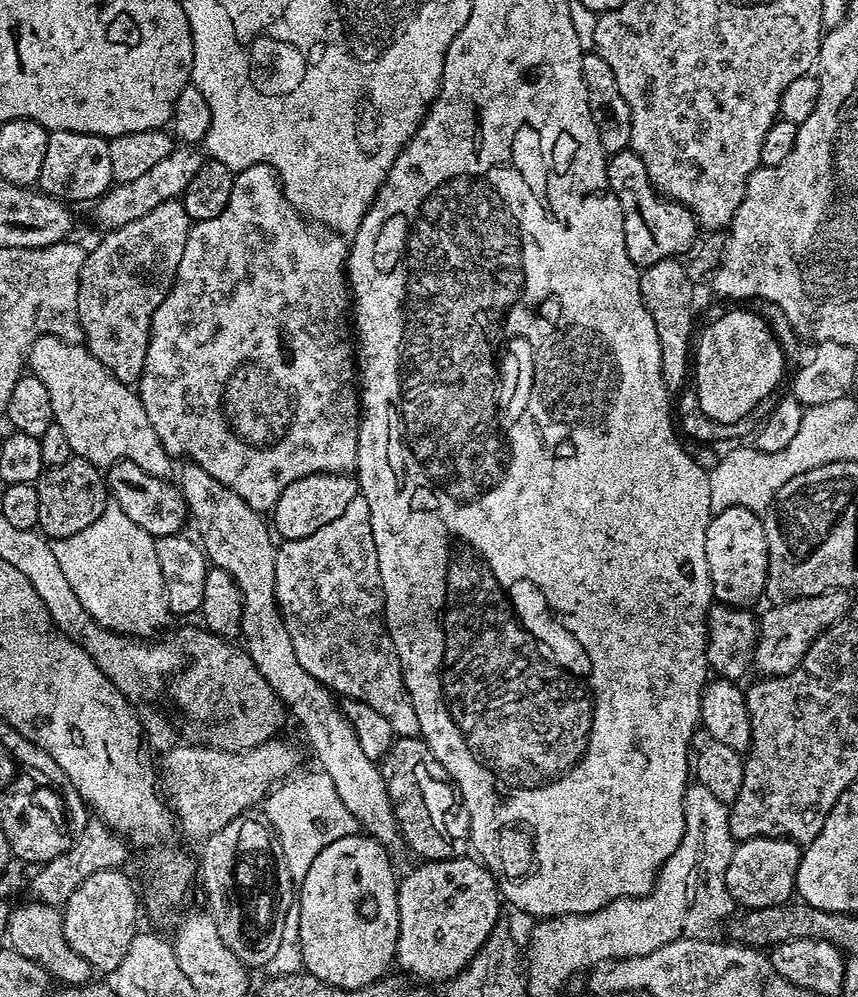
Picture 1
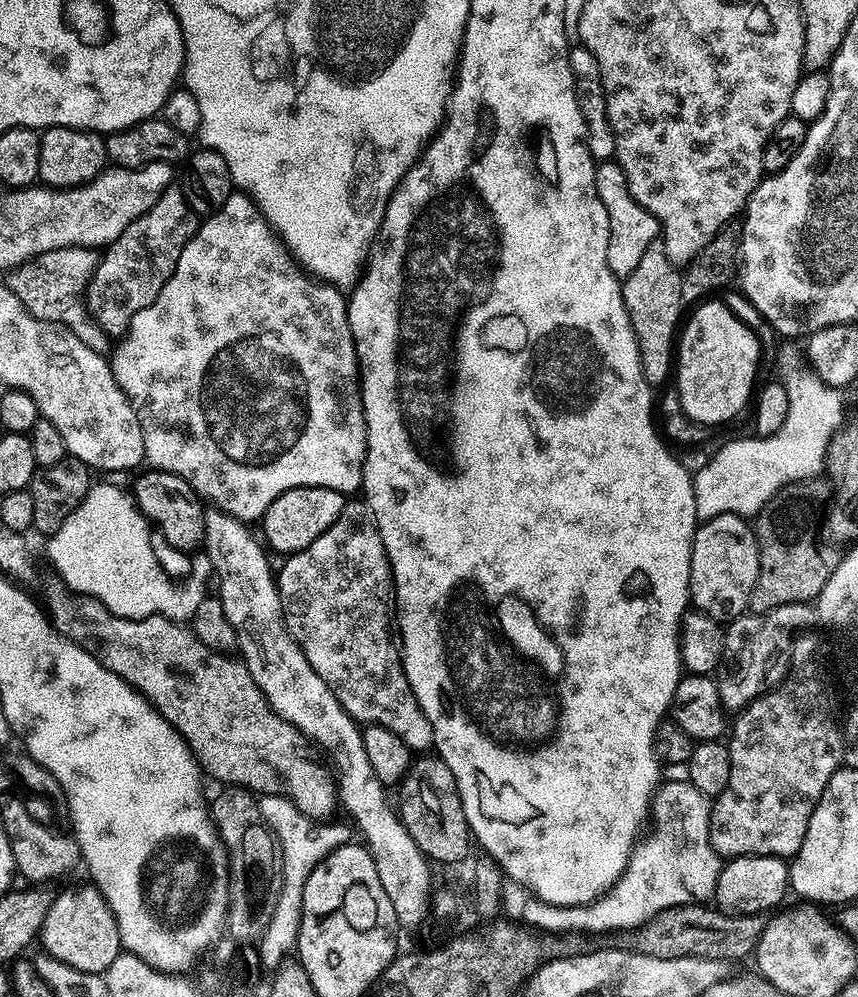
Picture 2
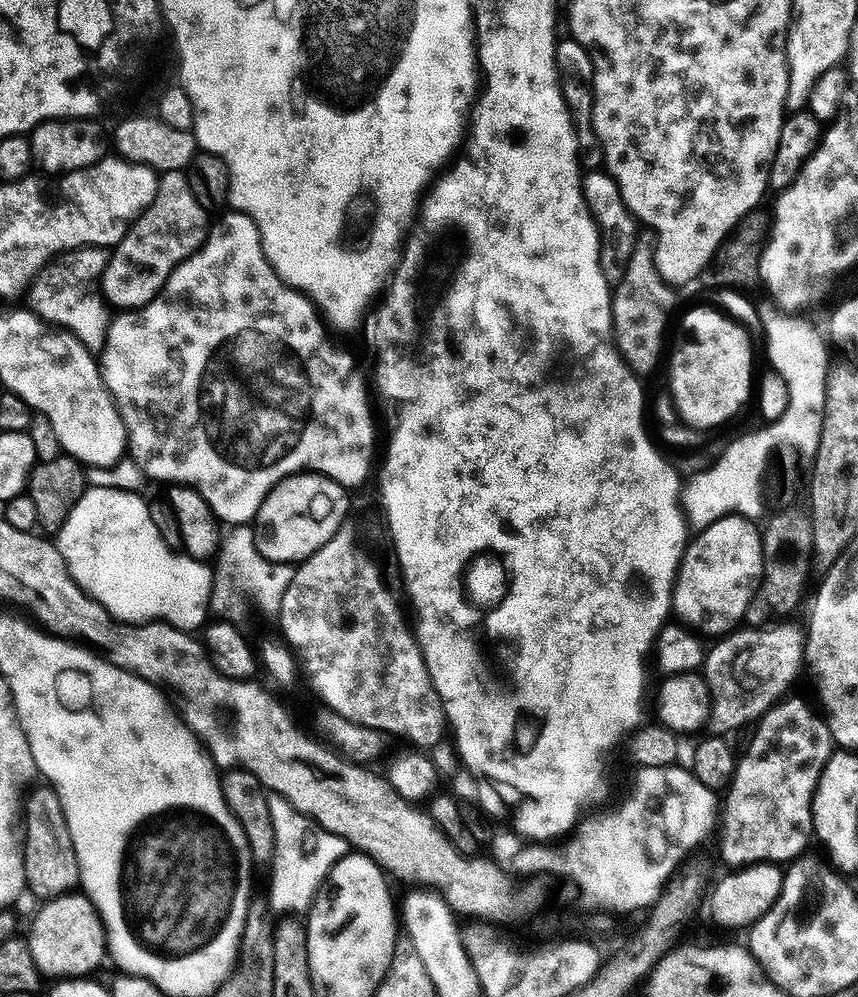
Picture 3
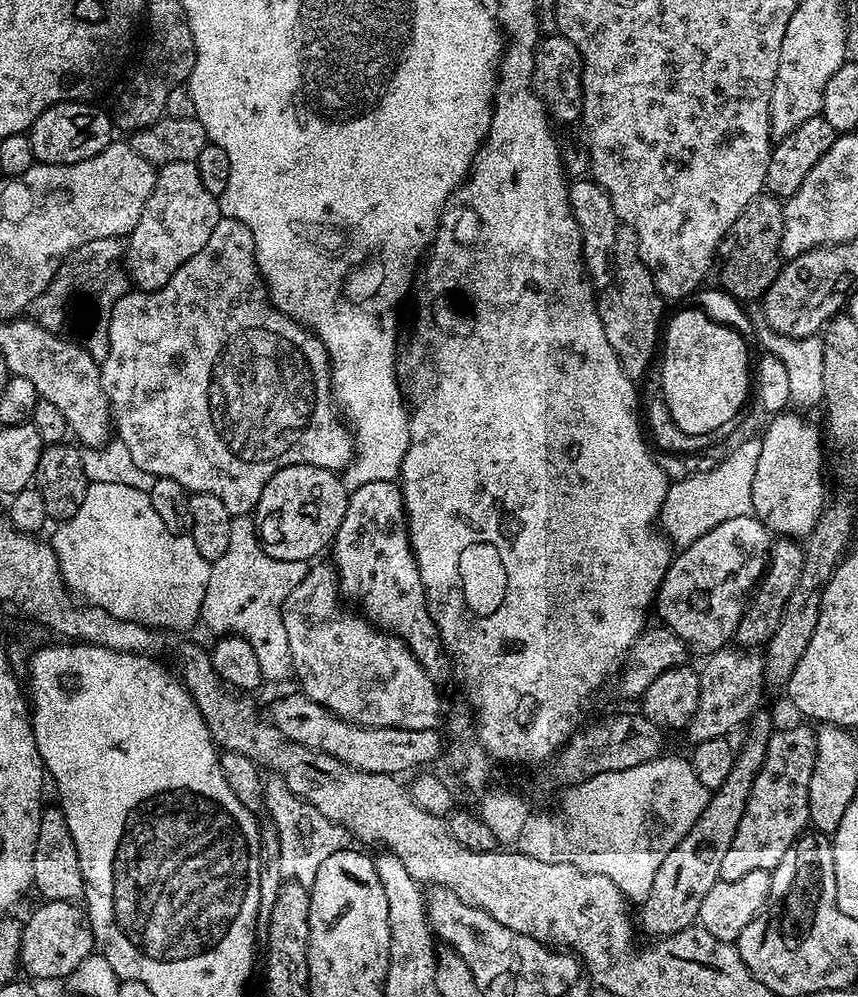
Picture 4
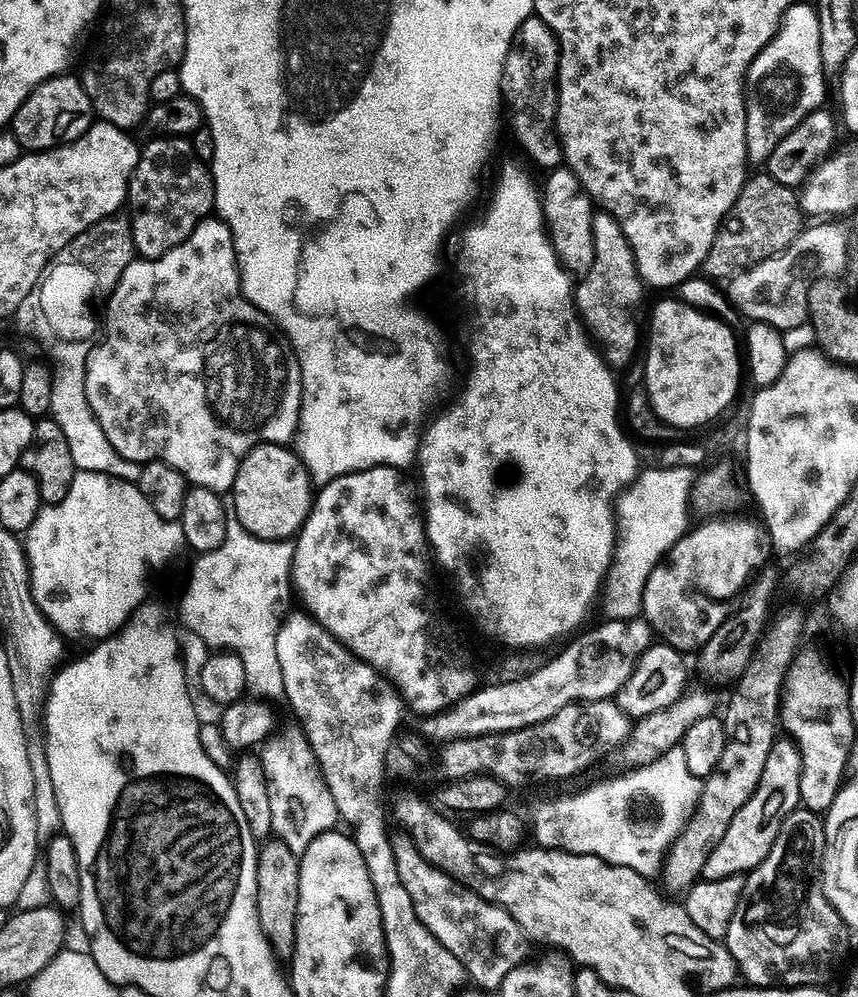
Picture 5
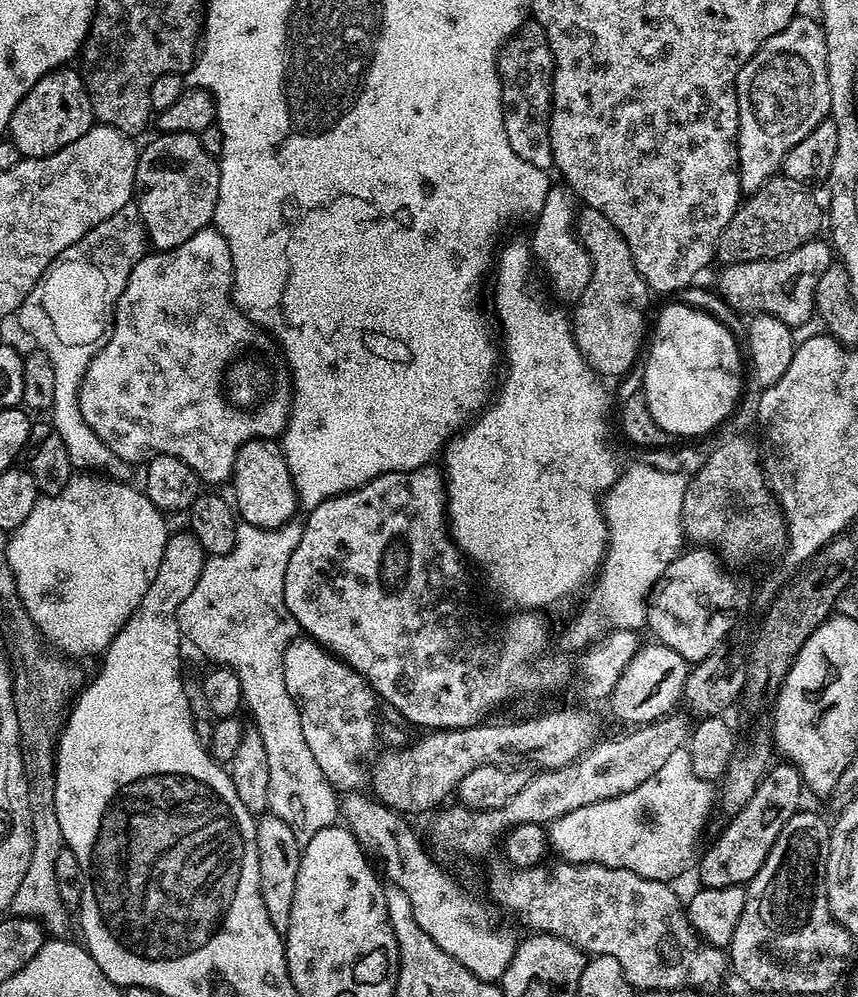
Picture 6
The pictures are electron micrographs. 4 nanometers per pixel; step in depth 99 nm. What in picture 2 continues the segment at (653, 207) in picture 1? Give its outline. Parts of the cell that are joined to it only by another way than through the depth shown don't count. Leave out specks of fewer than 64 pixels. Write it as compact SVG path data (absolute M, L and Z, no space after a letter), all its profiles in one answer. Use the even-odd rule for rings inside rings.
M615 159L597 163L594 168L594 186L598 190L600 204L606 206L608 215L608 268L615 276L634 274L634 266L642 262L646 250L661 235L660 223L630 194L630 186L622 166Z

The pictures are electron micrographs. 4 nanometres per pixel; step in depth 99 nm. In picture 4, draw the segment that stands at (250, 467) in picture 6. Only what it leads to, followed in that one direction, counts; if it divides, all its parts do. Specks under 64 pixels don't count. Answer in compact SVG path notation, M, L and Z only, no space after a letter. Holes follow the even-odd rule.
M296 464L280 469L270 478L262 490L254 509L254 523L258 543L270 558L279 560L311 561L320 551L327 549L336 539L336 531L346 514L349 489L335 471L308 464Z

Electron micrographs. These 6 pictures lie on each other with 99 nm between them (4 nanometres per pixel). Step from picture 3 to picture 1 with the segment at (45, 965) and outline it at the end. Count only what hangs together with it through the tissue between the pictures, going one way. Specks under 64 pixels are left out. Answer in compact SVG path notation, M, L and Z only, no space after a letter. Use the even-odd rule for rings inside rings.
M113 870L90 874L90 878L86 878L86 882L82 882L82 886L78 886L78 890L74 890L74 894L70 894L68 901L62 905L66 942L70 944L74 954L86 958L86 962L90 962L97 973L111 974L115 970L118 962L122 962L122 954L126 954L130 942L138 931L136 925L138 892L137 889L136 892L132 889L131 882L122 873L123 871Z

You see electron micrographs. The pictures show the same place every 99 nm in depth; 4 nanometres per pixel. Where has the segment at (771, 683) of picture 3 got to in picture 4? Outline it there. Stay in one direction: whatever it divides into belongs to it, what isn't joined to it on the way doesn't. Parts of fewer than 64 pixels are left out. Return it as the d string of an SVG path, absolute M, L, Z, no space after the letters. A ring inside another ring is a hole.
M726 646L711 653L705 660L704 666L699 669L698 710L686 725L686 733L695 743L727 737L730 730L738 725L745 725L761 707L760 700L764 688L766 689L764 659L757 651L740 646Z

